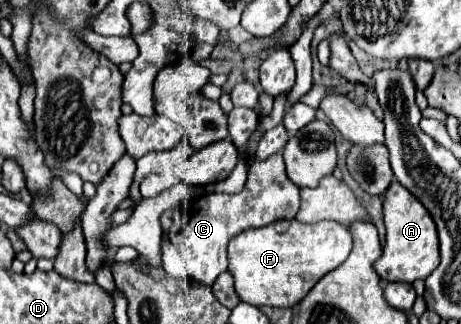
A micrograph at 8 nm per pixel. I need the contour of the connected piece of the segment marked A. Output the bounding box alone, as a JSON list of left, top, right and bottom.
[374,181,440,281]

